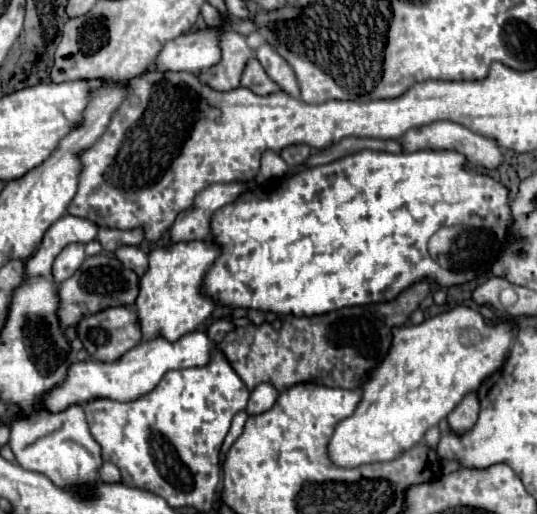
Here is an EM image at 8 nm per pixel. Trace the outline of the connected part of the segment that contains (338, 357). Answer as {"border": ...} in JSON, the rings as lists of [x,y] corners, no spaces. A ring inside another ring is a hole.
{"border":[[[424,279],[388,303],[344,307],[316,317],[286,315],[280,329],[274,329],[268,321],[262,325],[250,323],[230,331],[228,343],[222,343],[220,351],[250,391],[260,383],[270,383],[278,393],[298,383],[360,389],[368,381],[372,369],[386,357],[392,345],[392,329],[408,323],[428,291],[430,283]]]}

